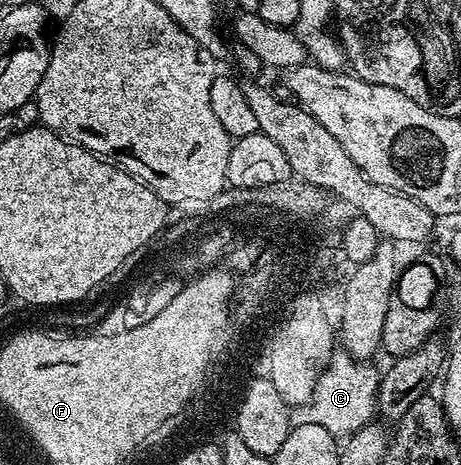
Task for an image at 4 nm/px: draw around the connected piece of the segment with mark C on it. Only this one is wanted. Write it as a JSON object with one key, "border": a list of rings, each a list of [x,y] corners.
{"border":[[[343,350],[337,351],[320,373],[312,400],[299,409],[299,423],[323,426],[337,438],[347,438],[362,426],[373,423],[378,412],[376,395],[380,389],[381,373],[375,372],[371,366],[371,363],[356,360]]]}

